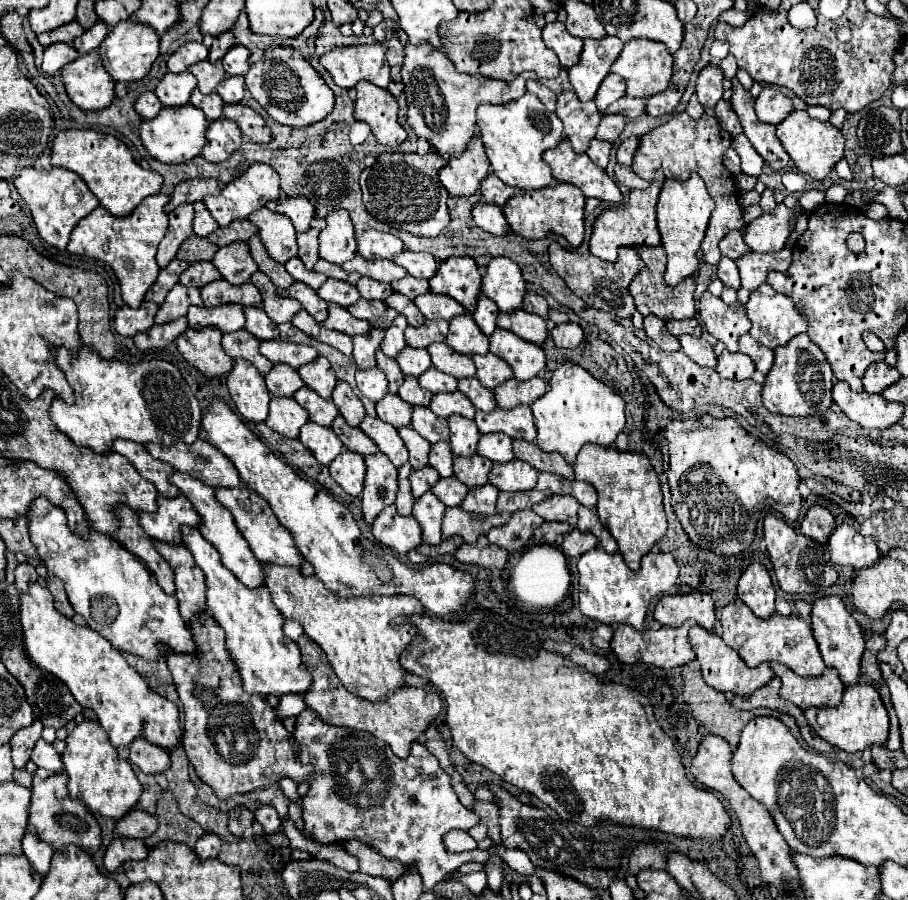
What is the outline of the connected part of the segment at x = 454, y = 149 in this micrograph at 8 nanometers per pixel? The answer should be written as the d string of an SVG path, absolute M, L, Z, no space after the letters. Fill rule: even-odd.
M429 44L405 46L405 62L403 62L403 84L405 96L409 104L407 122L415 130L419 138L431 142L437 154L441 156L461 156L469 144L469 140L477 134L475 110L479 104L509 104L523 96L525 80L529 74L517 76L515 82L501 82L501 80L487 80L483 76L461 74L453 66L453 62L443 54L435 52Z

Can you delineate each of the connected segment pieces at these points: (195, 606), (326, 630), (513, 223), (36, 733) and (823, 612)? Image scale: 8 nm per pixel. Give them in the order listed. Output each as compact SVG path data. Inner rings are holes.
M153 540L153 544L159 548L161 556L171 564L175 572L175 596L179 600L179 612L189 624L195 616L199 616L199 612L207 612L205 574L195 564L193 554L183 544L179 544L179 548L171 548L171 544L159 544L157 540Z
M265 564L267 588L273 604L287 620L297 620L305 634L321 646L341 684L355 696L369 702L385 702L405 686L405 670L399 662L401 652L413 642L419 630L409 624L397 624L399 616L425 614L423 604L413 596L367 596L339 600L327 592L315 576L305 578L297 568Z
M555 184L551 188L543 188L543 192L521 192L519 196L513 196L507 202L507 208L503 208L503 214L511 230L523 238L537 240L547 234L557 234L577 250L583 244L583 208L585 198L577 188L571 188L569 184Z
M35 720L35 724L31 724L31 728L23 728L23 732L17 732L11 738L15 768L25 768L25 764L31 760L31 750L35 746L35 742L41 738L41 730L43 730L43 724L39 724L39 720Z
M827 596L827 598L815 600L813 610L811 610L811 628L813 628L813 636L819 644L819 650L823 654L825 666L835 668L845 686L857 684L859 682L859 664L861 664L863 650L865 650L865 638L863 638L863 630L861 630L859 622L855 622L855 618L847 612L843 600L839 596Z

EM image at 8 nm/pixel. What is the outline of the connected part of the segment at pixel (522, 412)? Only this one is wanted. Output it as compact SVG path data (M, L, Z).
M519 406L511 410L495 408L495 412L481 412L477 410L475 424L481 434L503 432L511 438L523 438L527 442L535 442L537 428L533 424L533 414L529 406Z

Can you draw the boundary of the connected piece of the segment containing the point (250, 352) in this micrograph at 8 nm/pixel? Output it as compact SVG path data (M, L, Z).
M245 330L239 332L231 332L227 336L223 336L223 350L231 356L231 358L243 358L249 360L263 376L273 368L273 364L259 354L259 340L255 336L251 336Z

